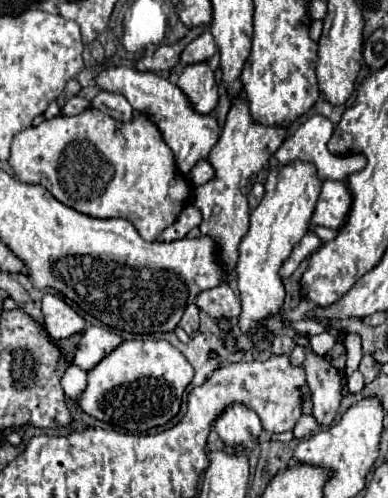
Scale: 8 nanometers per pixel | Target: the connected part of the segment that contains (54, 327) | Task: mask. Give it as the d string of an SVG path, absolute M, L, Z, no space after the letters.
M45 294L43 296L43 318L45 318L45 330L53 340L69 338L77 332L83 332L85 320L69 306L63 298L57 294Z

